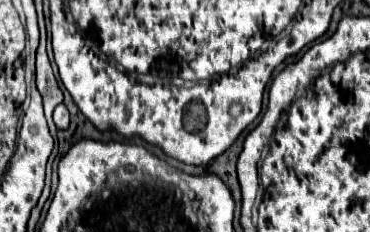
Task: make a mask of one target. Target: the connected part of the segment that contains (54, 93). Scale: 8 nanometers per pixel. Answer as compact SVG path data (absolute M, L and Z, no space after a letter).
M41 20L41 44L39 44L39 50L37 50L37 90L43 96L45 116L51 118L53 108L63 102L63 92L61 92L61 88L59 88L55 76L53 76L51 64L49 64L49 58L47 58L47 52L45 52L45 38L47 38L45 22Z

